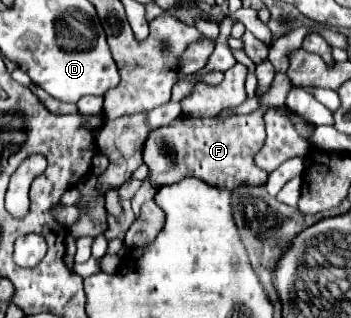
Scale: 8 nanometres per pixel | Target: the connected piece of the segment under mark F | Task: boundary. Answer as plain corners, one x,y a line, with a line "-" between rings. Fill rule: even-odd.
263,109
251,115
231,115
227,119
179,117
149,133
143,143
143,163
149,167
149,183
155,189
173,185
187,175
213,187
235,187
241,181
265,183
267,173
253,163
253,155
263,145
263,139

